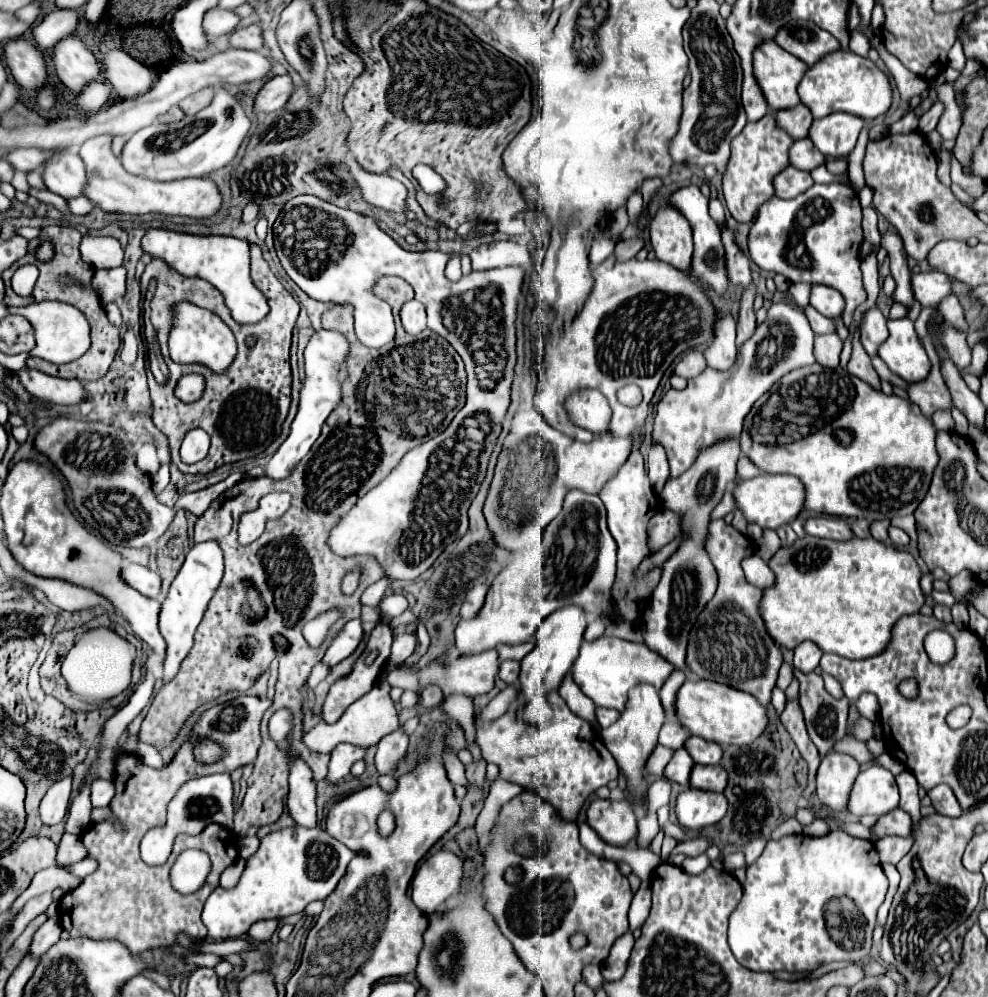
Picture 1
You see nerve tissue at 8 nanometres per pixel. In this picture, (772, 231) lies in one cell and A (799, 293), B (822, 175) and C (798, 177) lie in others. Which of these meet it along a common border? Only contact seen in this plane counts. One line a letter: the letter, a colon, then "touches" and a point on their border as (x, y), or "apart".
A: touches (801, 281)
B: touches (831, 182)
C: touches (794, 196)

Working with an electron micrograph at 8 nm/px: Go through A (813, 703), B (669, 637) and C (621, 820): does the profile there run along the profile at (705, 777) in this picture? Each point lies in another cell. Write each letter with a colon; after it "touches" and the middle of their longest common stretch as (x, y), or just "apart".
A: apart
B: apart
C: apart

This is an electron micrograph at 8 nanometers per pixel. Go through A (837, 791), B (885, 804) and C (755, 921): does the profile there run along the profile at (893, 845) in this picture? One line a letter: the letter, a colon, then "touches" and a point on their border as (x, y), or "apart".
A: apart
B: apart
C: touches (877, 853)

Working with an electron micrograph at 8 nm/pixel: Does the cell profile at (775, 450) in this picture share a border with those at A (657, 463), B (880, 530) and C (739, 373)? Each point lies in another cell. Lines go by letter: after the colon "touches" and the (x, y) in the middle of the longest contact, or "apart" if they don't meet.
A: apart
B: touches (880, 519)
C: touches (765, 392)

